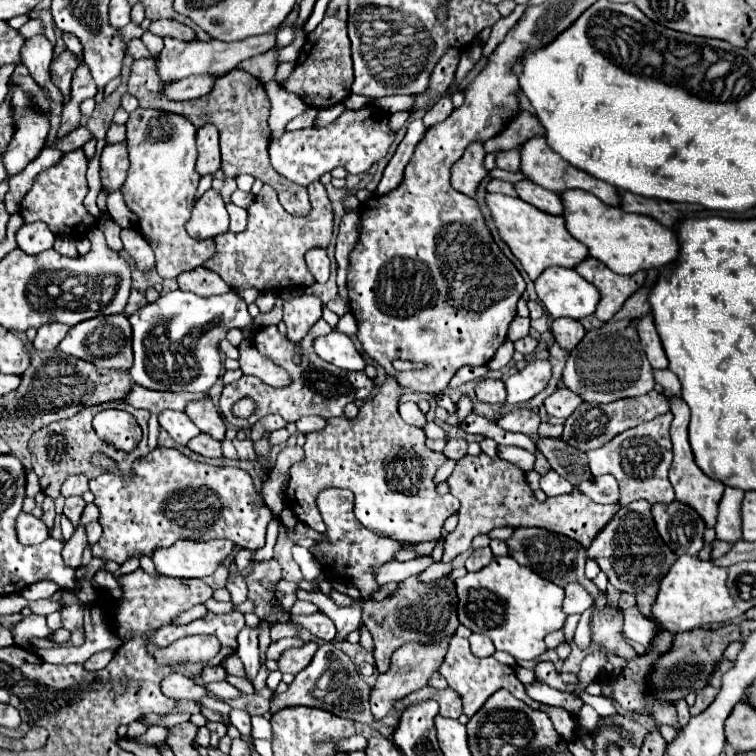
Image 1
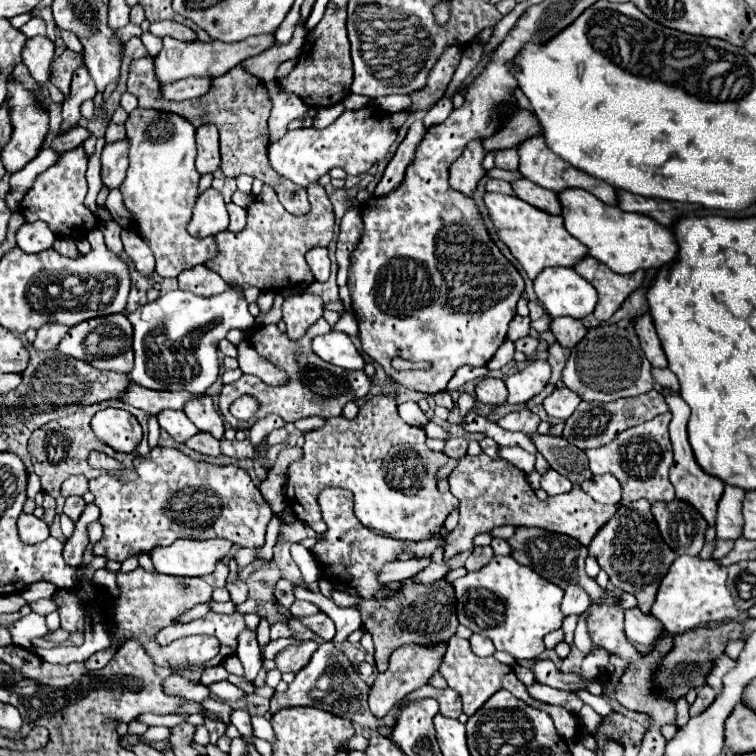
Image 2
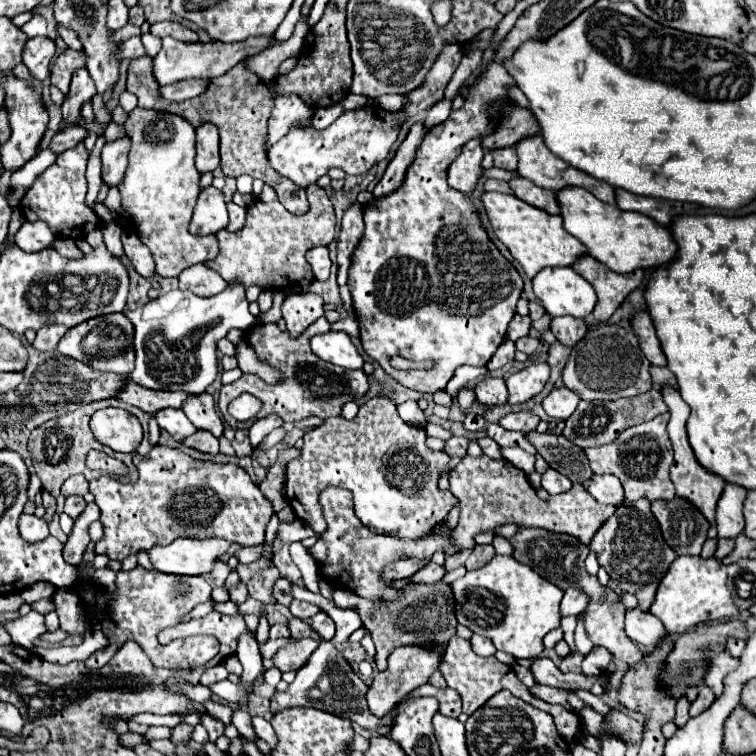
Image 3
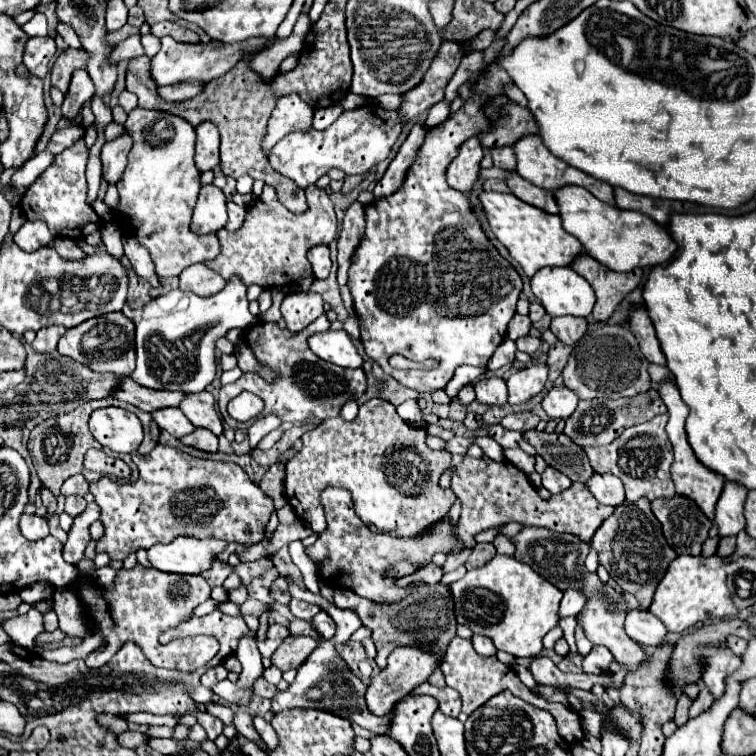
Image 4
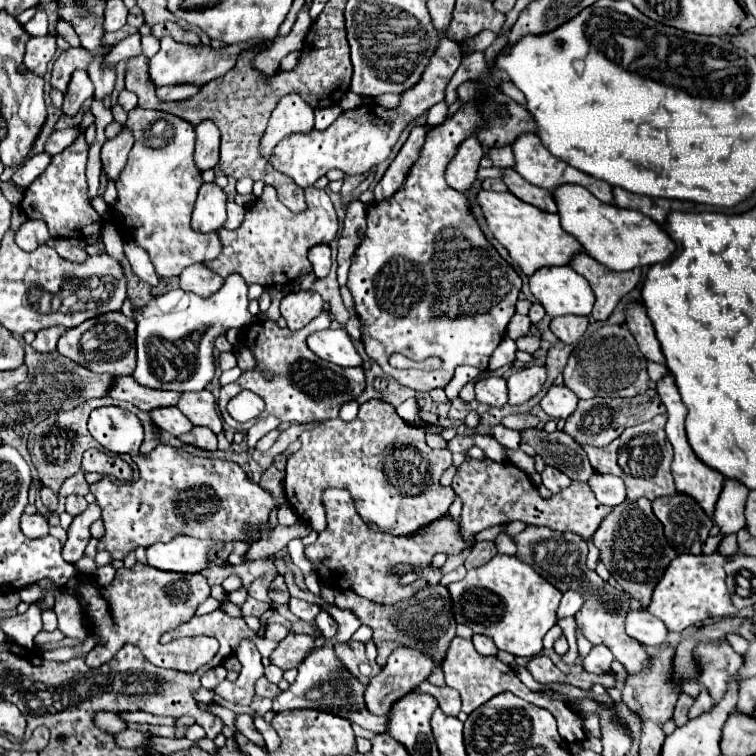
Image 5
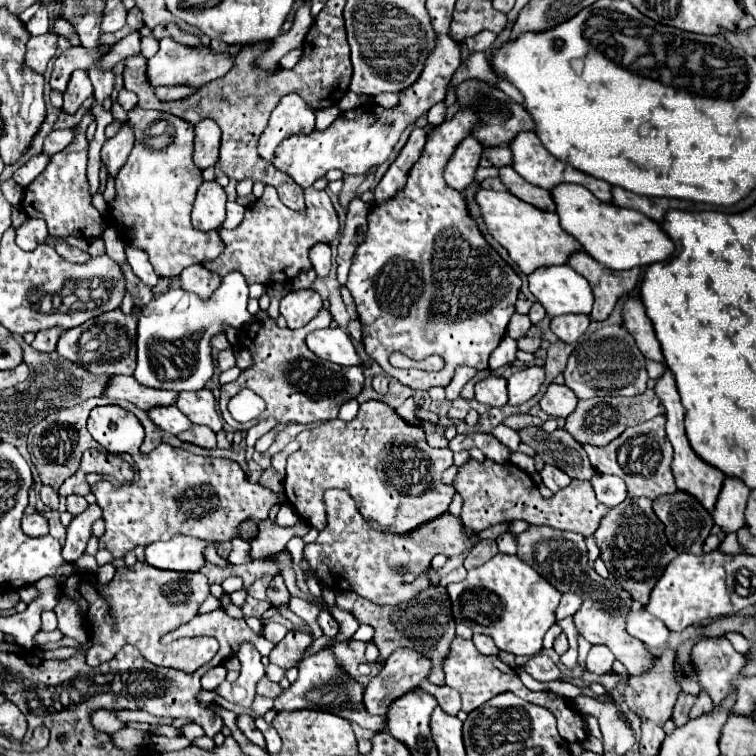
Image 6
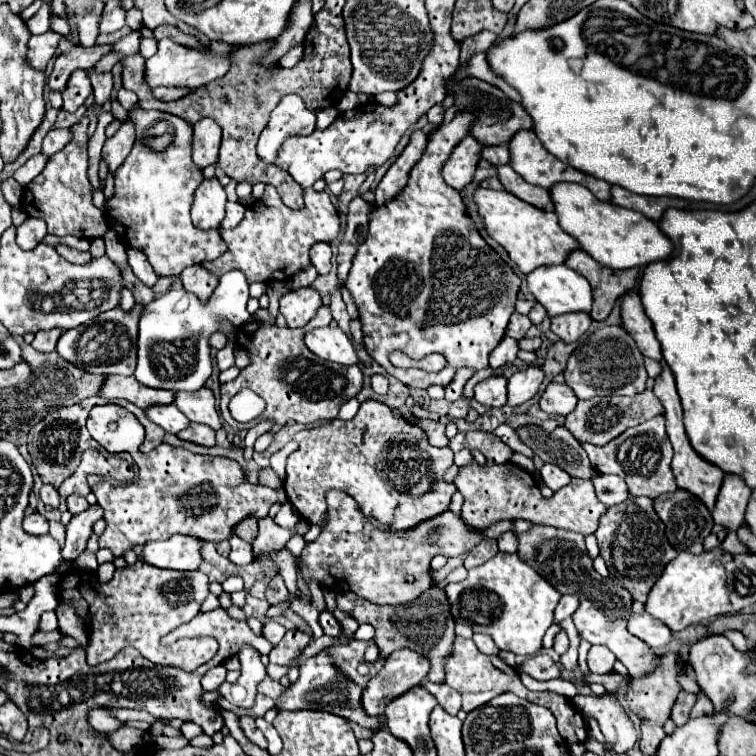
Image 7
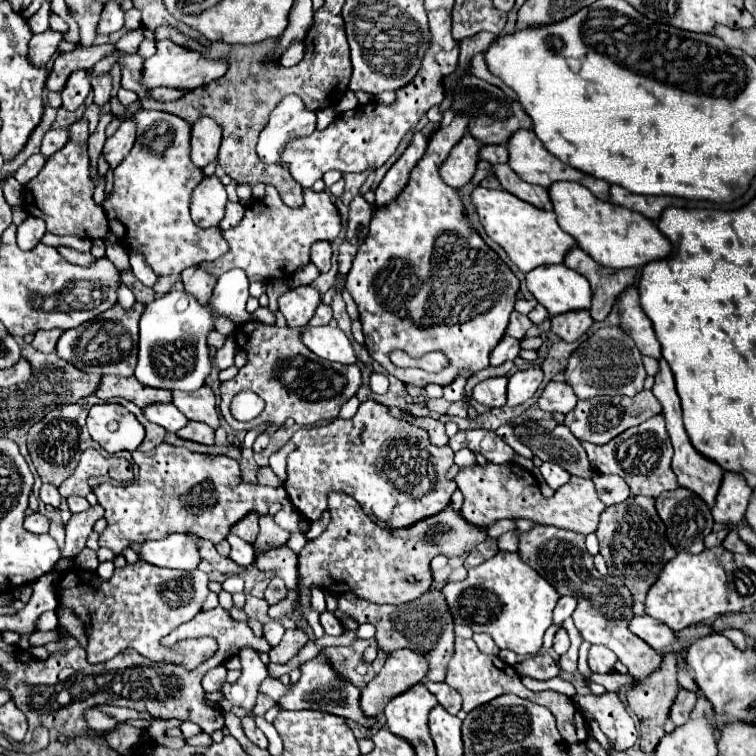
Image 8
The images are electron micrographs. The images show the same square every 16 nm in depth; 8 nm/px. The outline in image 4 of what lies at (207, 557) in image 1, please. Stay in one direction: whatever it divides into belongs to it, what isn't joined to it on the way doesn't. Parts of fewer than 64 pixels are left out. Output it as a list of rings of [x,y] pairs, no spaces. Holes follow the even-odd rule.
[[[180,536],[170,544],[156,544],[148,550],[152,566],[160,572],[202,574],[228,548],[226,540],[198,540]]]

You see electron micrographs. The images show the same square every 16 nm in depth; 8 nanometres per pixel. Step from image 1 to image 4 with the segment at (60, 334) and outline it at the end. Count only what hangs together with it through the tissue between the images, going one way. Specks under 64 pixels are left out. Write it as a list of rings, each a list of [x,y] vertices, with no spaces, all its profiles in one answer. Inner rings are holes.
[[[48,326],[48,328],[40,328],[36,332],[36,340],[32,342],[32,346],[38,350],[38,352],[52,352],[56,350],[56,344],[58,340],[64,336],[66,328],[64,326]]]

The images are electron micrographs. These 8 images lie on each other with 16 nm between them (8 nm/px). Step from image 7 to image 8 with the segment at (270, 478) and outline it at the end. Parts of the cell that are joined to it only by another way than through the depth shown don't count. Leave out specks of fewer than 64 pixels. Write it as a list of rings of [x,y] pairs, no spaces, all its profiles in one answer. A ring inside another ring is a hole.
[[[270,466],[258,470],[258,484],[262,484],[262,486],[282,486],[282,482],[278,480],[278,476],[272,472]]]

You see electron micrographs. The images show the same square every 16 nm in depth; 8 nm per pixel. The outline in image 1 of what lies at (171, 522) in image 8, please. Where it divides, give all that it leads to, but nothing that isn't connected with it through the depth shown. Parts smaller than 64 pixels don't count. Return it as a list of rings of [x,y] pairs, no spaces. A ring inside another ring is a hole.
[[[156,448],[146,458],[140,458],[132,466],[132,476],[102,474],[90,480],[90,492],[96,496],[94,504],[100,510],[98,522],[102,524],[102,536],[92,546],[92,558],[114,560],[118,564],[126,558],[152,556],[158,548],[168,548],[178,540],[216,540],[228,538],[240,548],[258,550],[264,546],[266,526],[272,520],[272,512],[258,498],[252,478],[240,468],[216,468],[200,462],[192,462],[178,450]]]

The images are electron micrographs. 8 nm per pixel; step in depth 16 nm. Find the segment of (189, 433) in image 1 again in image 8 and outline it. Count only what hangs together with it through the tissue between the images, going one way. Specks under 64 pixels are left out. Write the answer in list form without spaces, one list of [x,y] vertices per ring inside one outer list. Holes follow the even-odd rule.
[[[150,404],[148,408],[144,408],[144,416],[150,422],[162,426],[166,432],[174,434],[188,424],[188,418],[174,404]]]

